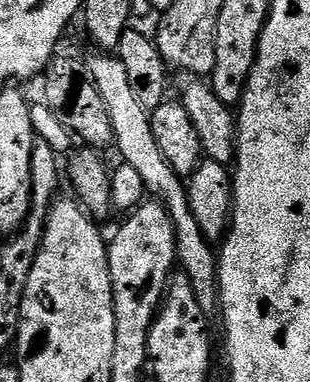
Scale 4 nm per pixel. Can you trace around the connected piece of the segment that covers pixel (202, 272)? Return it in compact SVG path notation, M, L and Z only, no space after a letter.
M95 54L86 59L88 76L94 81L98 93L102 93L106 113L110 113L110 121L114 125L114 137L116 138L115 150L120 150L121 156L119 158L122 162L130 165L130 169L134 169L138 172L138 177L142 177L145 192L149 196L155 197L166 209L170 221L176 227L176 262L179 270L190 281L190 285L194 289L194 297L198 297L198 305L202 305L202 309L209 317L215 316L220 310L220 278L218 277L220 264L213 244L208 242L207 237L202 233L202 229L198 229L198 221L194 218L194 211L190 209L185 180L178 173L174 173L174 169L170 169L166 157L162 157L162 149L158 149L158 141L154 141L151 114L146 109L142 109L142 104L135 99L134 92L130 89L130 81L126 78L126 65L122 65L122 61L115 54Z

